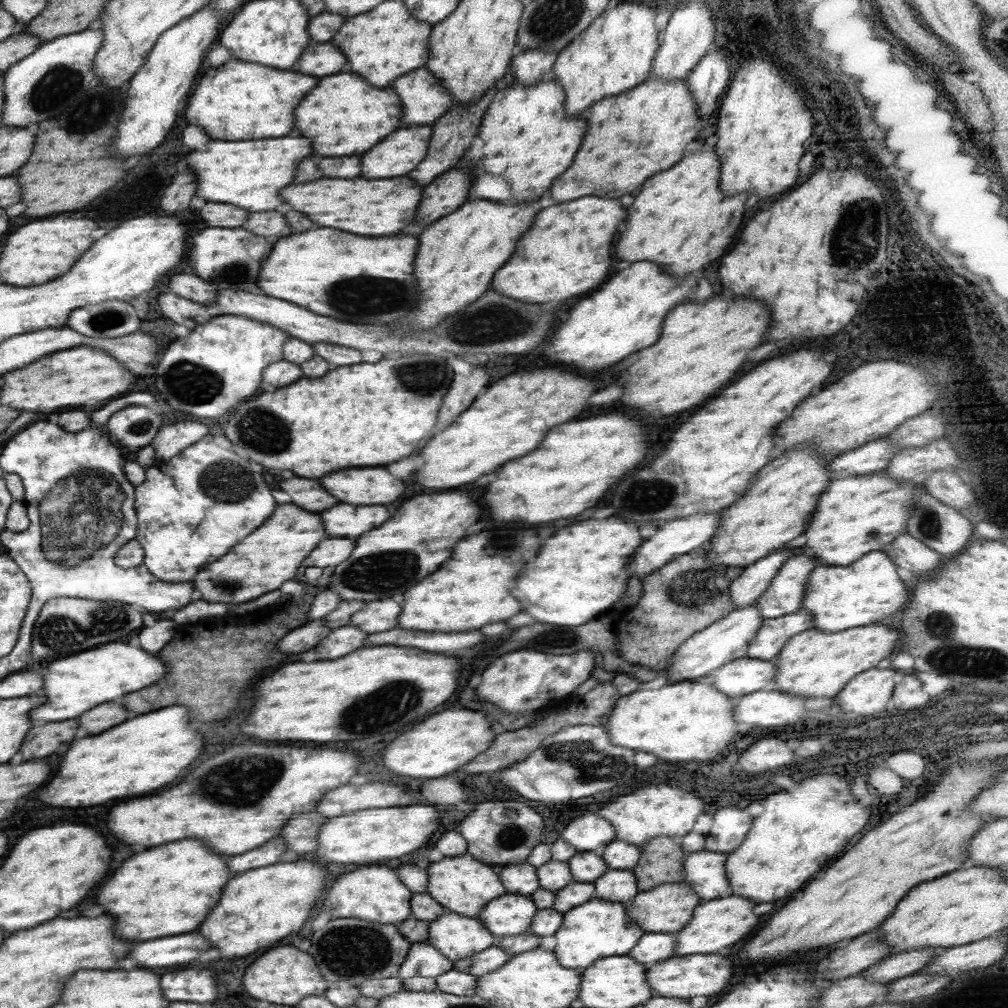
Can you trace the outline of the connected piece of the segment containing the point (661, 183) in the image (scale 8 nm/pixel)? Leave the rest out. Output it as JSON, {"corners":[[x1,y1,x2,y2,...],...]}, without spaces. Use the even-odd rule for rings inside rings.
{"corners":[[700,146,700,150,692,152,690,156,684,156,676,166,672,166,666,172,660,172,646,180,640,194,636,196,634,204,628,208,628,220,624,224,624,232,620,232,618,244,616,244,616,258,626,262,638,262,638,260,652,260,666,266,670,274,675,278,696,274,696,270,702,270,712,260,726,254,728,246,736,238,736,228,742,226,746,206,746,194,734,194,730,200,724,200,724,192,720,190,720,160,710,146]]}

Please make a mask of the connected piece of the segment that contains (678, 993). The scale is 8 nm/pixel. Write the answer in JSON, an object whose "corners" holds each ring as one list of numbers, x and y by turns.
{"corners":[[697,954,674,956,670,960,664,960,648,970,648,984,654,986,654,990,660,996,670,998,691,999,694,996,712,996,726,988,734,974,734,962,724,956,712,956,712,954]]}

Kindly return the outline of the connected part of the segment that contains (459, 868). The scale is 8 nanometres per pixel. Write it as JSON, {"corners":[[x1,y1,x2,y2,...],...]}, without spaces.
{"corners":[[472,855,436,857,428,866,428,894,439,902,447,912,478,918,482,909,495,898,507,893,499,875,491,865,476,860]]}

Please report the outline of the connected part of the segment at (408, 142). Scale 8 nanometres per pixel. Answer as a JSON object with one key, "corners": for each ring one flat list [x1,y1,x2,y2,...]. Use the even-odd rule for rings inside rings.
{"corners":[[410,125,390,134,362,156,362,176,394,178,412,172,428,154,433,125]]}

